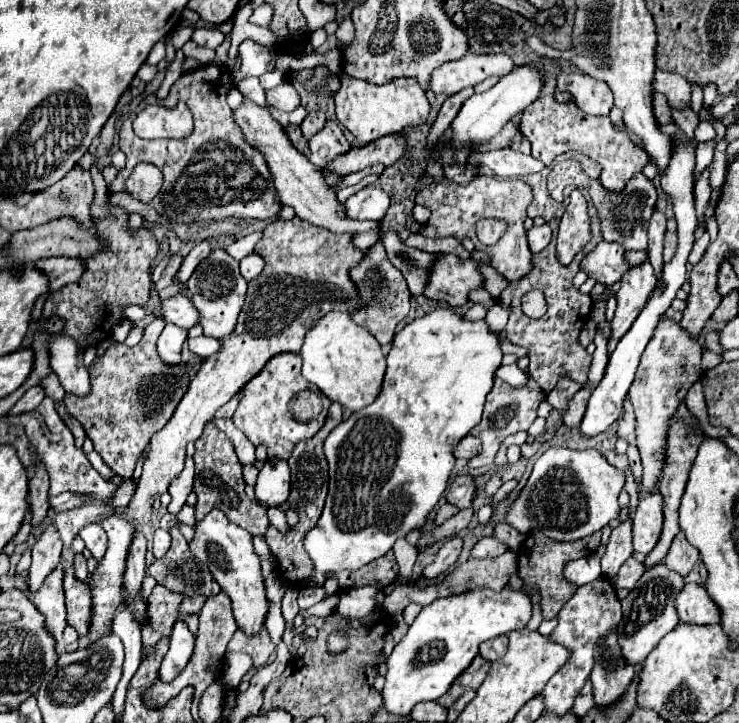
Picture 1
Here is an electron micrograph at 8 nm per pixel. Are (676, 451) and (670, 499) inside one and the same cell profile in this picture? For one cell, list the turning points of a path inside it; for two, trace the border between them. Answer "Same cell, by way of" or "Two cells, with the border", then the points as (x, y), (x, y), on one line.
Same cell, by way of (679, 477)

